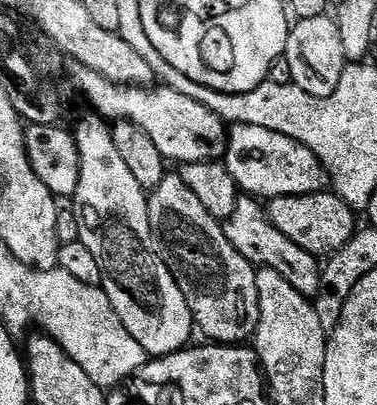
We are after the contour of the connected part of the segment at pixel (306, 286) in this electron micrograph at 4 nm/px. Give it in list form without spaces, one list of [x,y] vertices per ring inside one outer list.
[[[248,195],[238,196],[235,203],[235,211],[231,211],[229,218],[223,223],[227,239],[231,239],[231,247],[243,255],[254,267],[279,271],[295,291],[310,299],[316,298],[321,286],[322,262],[313,254],[303,251],[299,243],[287,239],[275,223],[271,223],[266,206],[260,200]]]

